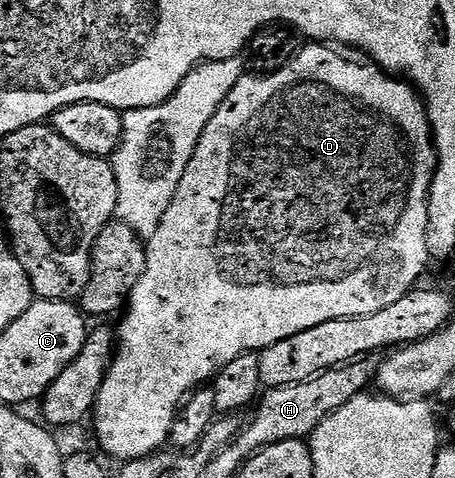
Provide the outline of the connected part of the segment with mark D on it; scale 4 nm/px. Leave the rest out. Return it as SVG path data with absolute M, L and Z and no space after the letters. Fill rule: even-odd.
M307 43L307 46L304 44L297 56L288 65L278 69L276 73L245 75L242 77L233 87L233 91L229 91L225 103L221 103L221 107L217 107L217 115L213 115L213 119L209 119L209 127L205 127L205 131L197 143L197 151L193 155L189 167L185 167L185 175L181 175L181 183L177 187L173 203L169 203L169 207L165 211L157 231L146 242L145 271L141 275L137 287L133 287L130 298L126 302L125 314L127 313L127 318L124 319L123 326L118 326L117 329L115 356L111 358L111 366L107 368L107 374L101 383L101 391L95 400L93 410L95 437L99 440L100 447L109 456L116 457L116 462L136 461L141 457L148 457L150 453L160 452L168 444L171 428L173 427L173 419L185 398L196 392L200 387L206 386L203 384L207 380L208 384L224 367L229 363L233 363L233 359L237 359L246 353L259 353L269 348L273 343L281 343L281 339L289 339L289 335L301 335L301 331L309 331L309 327L321 327L321 323L329 323L337 319L349 319L350 317L368 317L377 311L385 311L385 307L393 307L393 303L397 303L397 299L401 299L420 284L419 276L426 271L427 264L429 264L427 244L425 243L425 235L427 234L427 201L431 197L431 180L435 178L435 170L437 168L435 138L431 132L430 116L425 115L425 105L414 85L402 79L396 79L392 74L380 69L374 63L362 65L359 61L350 61L349 58L342 57L338 52L342 53L338 48L332 47L327 43Z

